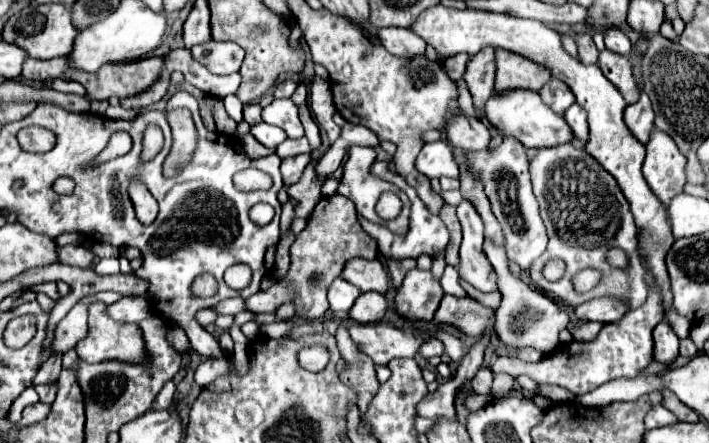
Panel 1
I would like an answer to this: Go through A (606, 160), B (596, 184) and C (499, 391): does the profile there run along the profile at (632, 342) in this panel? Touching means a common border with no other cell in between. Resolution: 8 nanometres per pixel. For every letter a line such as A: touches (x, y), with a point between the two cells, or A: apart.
A: touches (660, 290)
B: touches (647, 291)
C: touches (505, 373)

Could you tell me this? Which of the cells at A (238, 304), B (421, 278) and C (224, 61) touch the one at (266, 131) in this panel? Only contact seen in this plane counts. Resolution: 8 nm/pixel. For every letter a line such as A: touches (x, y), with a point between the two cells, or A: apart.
A: apart
B: apart
C: apart

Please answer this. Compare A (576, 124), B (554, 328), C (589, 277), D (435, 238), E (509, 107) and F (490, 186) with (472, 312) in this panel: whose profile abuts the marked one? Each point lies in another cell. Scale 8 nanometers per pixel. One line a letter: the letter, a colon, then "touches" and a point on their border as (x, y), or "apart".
A: apart
B: touches (493, 318)
C: apart
D: apart
E: apart
F: apart

